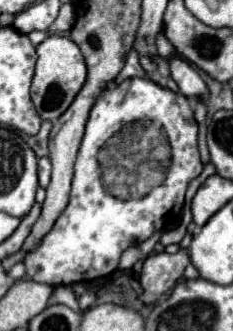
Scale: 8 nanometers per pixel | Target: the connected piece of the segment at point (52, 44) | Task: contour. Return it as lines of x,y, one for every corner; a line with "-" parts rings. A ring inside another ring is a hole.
49,35
41,45
37,45
37,55
39,59
31,85
31,99
43,121
57,121
81,91
87,79
87,65
79,47
69,37
61,35

